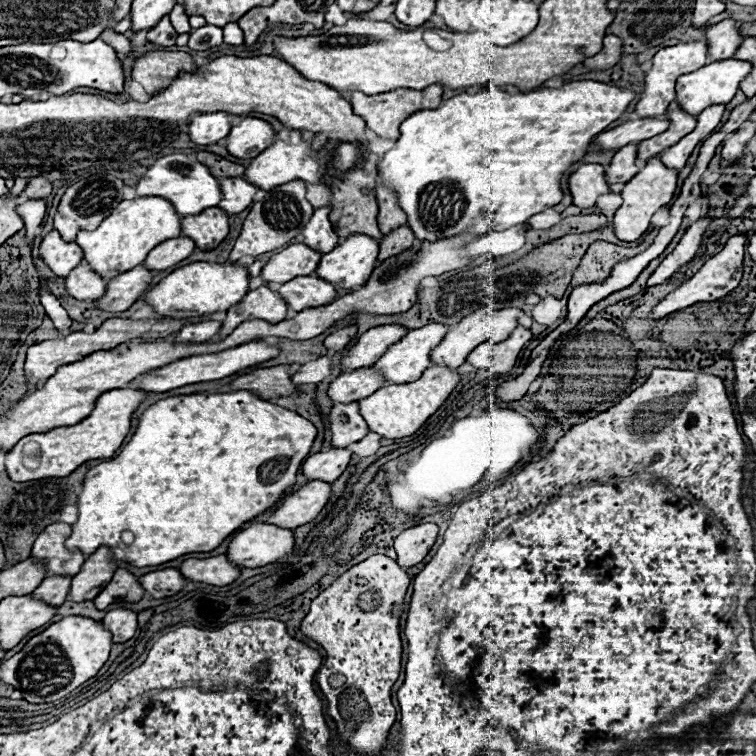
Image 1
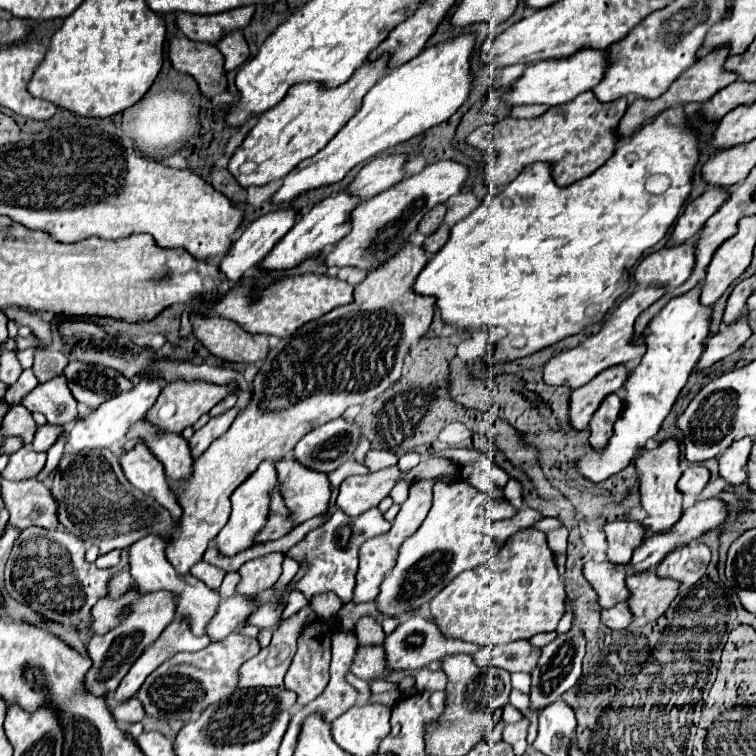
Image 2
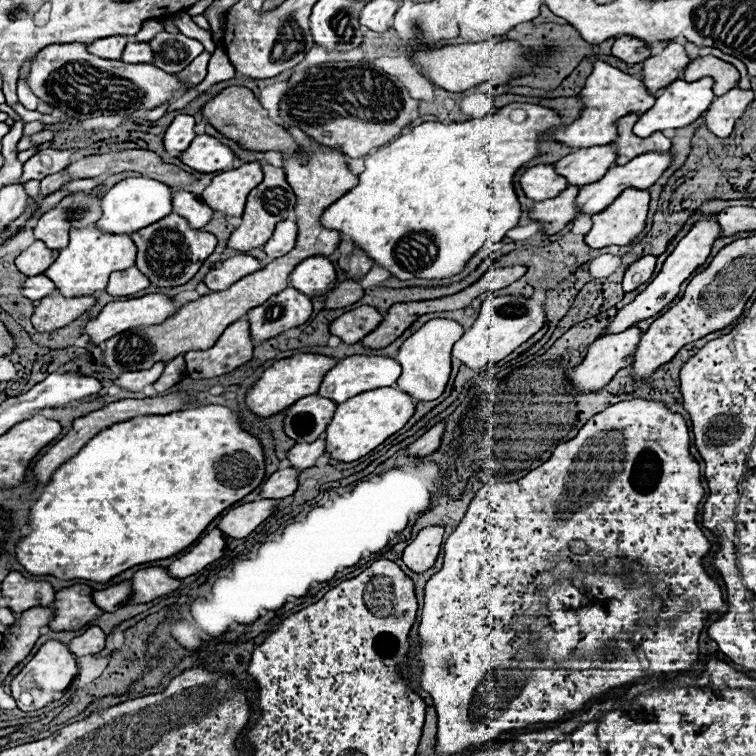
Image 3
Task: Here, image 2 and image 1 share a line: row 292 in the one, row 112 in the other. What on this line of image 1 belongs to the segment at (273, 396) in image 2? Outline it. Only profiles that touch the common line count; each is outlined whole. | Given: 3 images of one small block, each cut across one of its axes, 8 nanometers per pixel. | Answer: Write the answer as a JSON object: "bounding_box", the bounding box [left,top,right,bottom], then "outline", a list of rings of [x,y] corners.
{"bounding_box":[348,86,442,140],"outline":[[[428,86],[422,92],[398,88],[398,90],[388,90],[388,92],[382,92],[382,94],[374,94],[374,96],[366,96],[360,90],[352,90],[348,94],[348,98],[354,104],[354,112],[366,120],[366,126],[376,136],[386,138],[386,140],[398,140],[398,128],[412,112],[420,112],[424,108],[438,108],[440,106],[440,102],[442,102],[442,86]]]}

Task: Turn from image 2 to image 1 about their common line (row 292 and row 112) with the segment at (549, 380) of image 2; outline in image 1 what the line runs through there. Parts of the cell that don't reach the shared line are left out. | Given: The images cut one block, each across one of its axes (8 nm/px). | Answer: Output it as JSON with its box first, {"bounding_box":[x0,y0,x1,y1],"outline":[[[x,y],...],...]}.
{"bounding_box":[634,42,708,116],"outline":[[[690,42],[690,44],[676,44],[676,46],[668,46],[662,48],[660,52],[656,52],[652,56],[652,68],[644,72],[644,90],[640,94],[640,100],[636,102],[634,112],[640,116],[662,116],[668,108],[668,104],[674,100],[674,84],[676,84],[676,76],[682,76],[684,72],[692,72],[704,64],[708,64],[706,58],[708,46],[704,42]]]}

